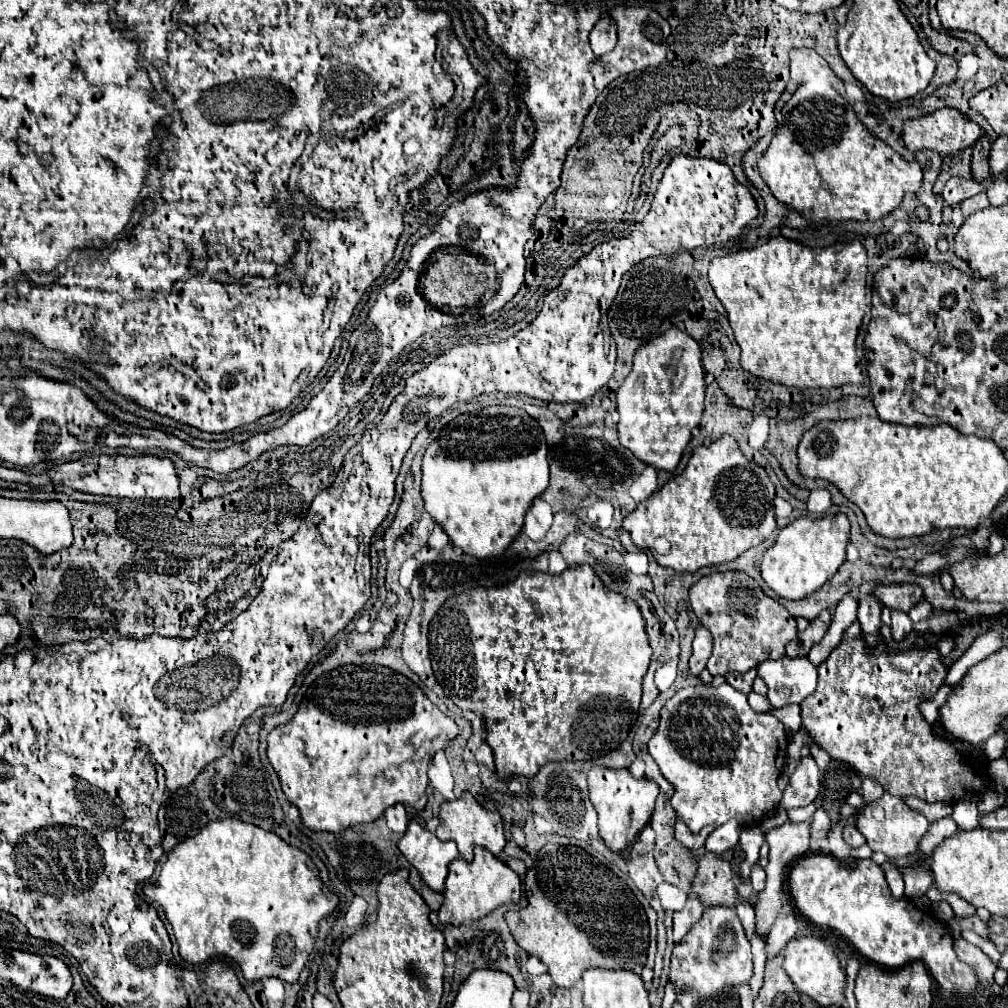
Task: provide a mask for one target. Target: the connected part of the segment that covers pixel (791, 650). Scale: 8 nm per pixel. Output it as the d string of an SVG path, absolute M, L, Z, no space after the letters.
M823 609L823 613L819 613L819 617L815 617L805 631L797 633L797 637L787 643L787 647L785 647L787 657L809 655L811 647L817 645L823 639L823 635L827 633L827 629L831 625L831 619L833 619L833 613L829 609Z

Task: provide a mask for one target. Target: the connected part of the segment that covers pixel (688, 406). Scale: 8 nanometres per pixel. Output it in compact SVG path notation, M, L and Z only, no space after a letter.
M679 329L665 331L663 335L655 337L653 341L637 349L633 369L623 381L623 385L617 389L617 411L621 415L617 429L621 445L631 449L635 457L639 457L647 465L653 465L655 469L675 471L687 443L691 441L693 429L701 421L703 401L705 401L705 369L701 363L699 343L685 331Z

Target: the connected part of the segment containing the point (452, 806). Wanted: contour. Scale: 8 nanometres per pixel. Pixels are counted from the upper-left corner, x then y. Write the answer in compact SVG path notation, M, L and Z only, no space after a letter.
M463 793L455 801L441 803L441 809L439 809L439 827L437 827L435 835L441 841L455 841L457 847L459 847L461 857L467 859L467 861L473 861L475 847L483 847L489 853L493 853L495 857L499 857L503 853L503 847L505 847L505 835L503 835L503 819L501 819L501 815L483 809L475 801L475 797L471 793Z

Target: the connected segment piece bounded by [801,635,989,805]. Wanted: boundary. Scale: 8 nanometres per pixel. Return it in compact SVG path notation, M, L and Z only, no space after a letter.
M861 635L855 639L845 639L833 649L829 659L819 665L819 685L815 693L801 703L803 727L807 727L811 741L825 749L831 759L851 767L861 781L873 779L891 795L915 795L929 803L939 801L949 805L965 797L983 795L989 787L989 779L977 773L947 737L939 737L933 731L933 725L929 725L919 711L919 705L929 701L945 683L947 667L941 653L935 647L887 653L883 643L877 643L871 653L865 653L865 647L869 647L869 643Z

